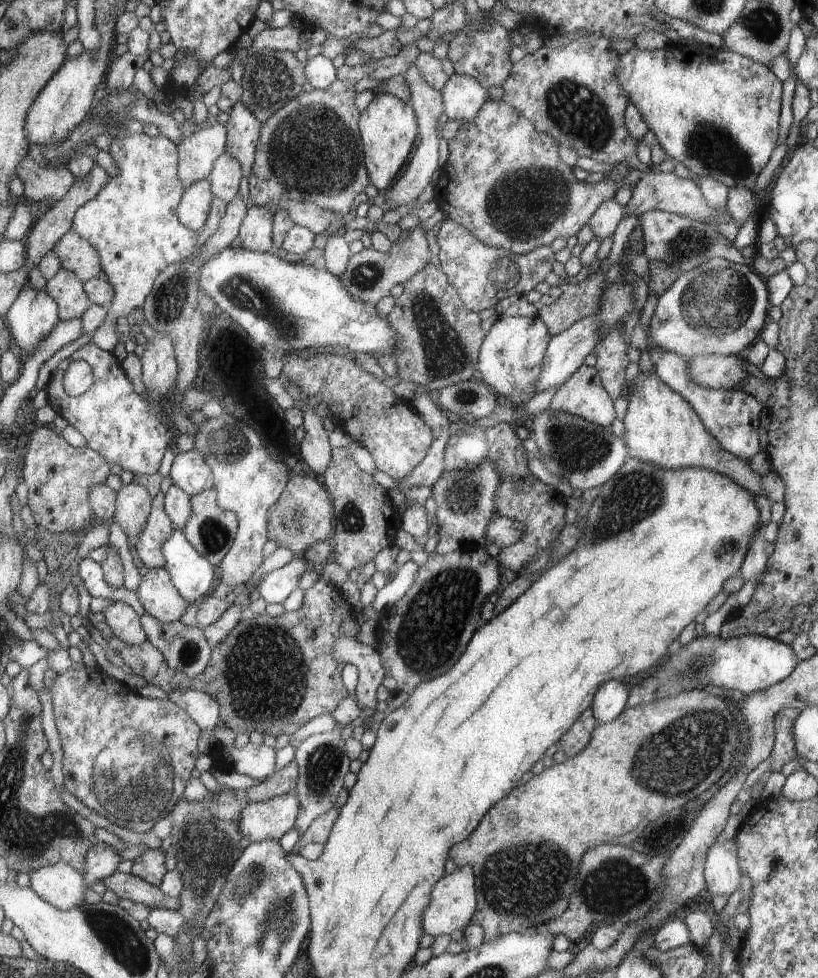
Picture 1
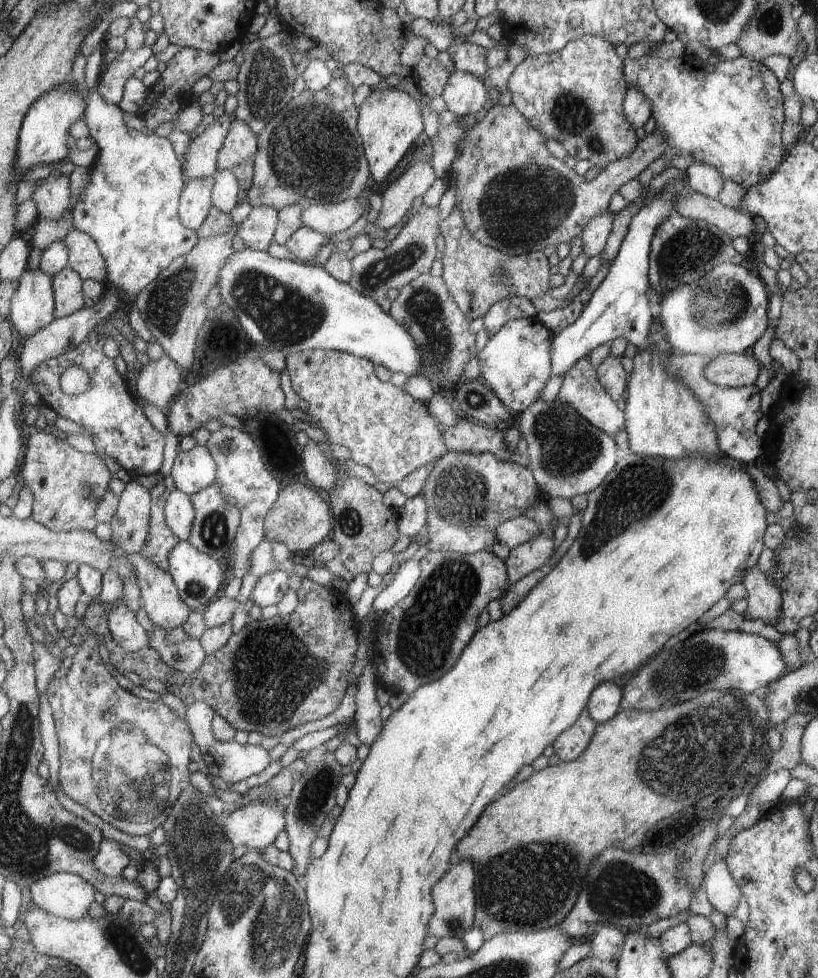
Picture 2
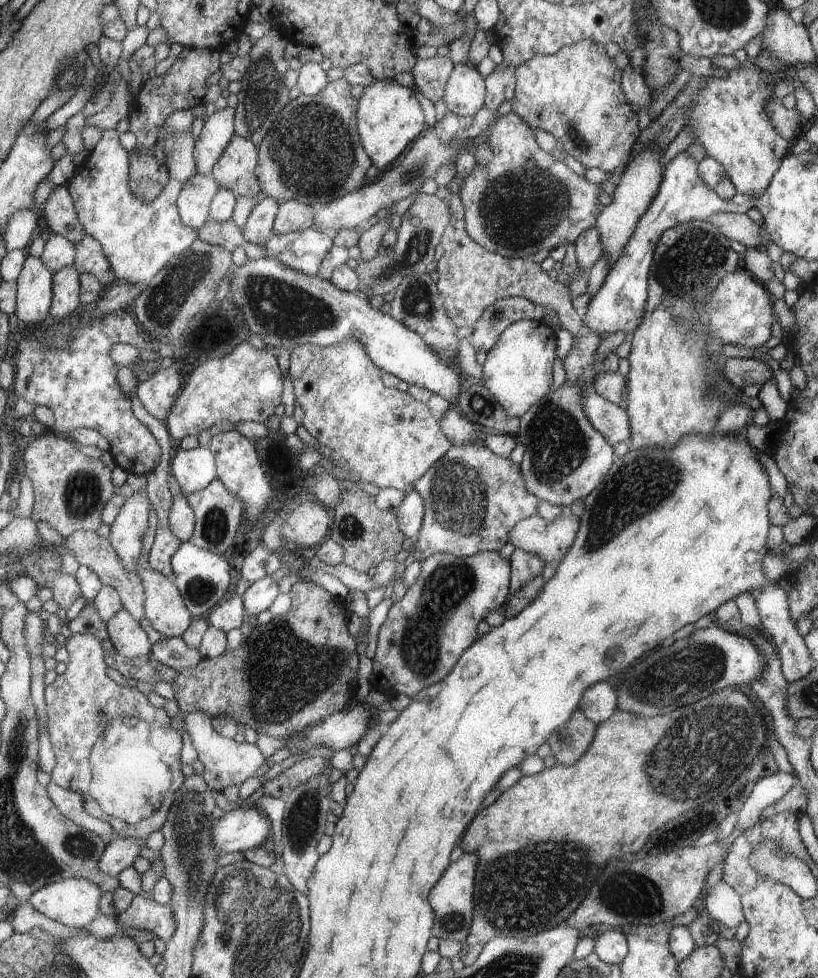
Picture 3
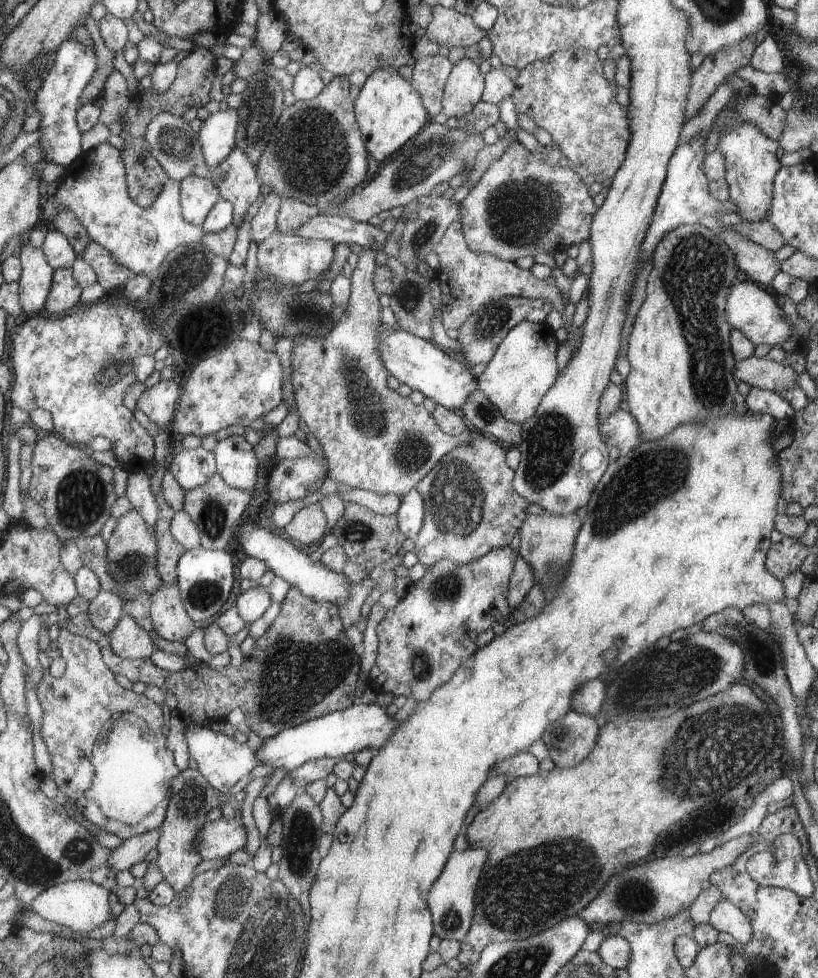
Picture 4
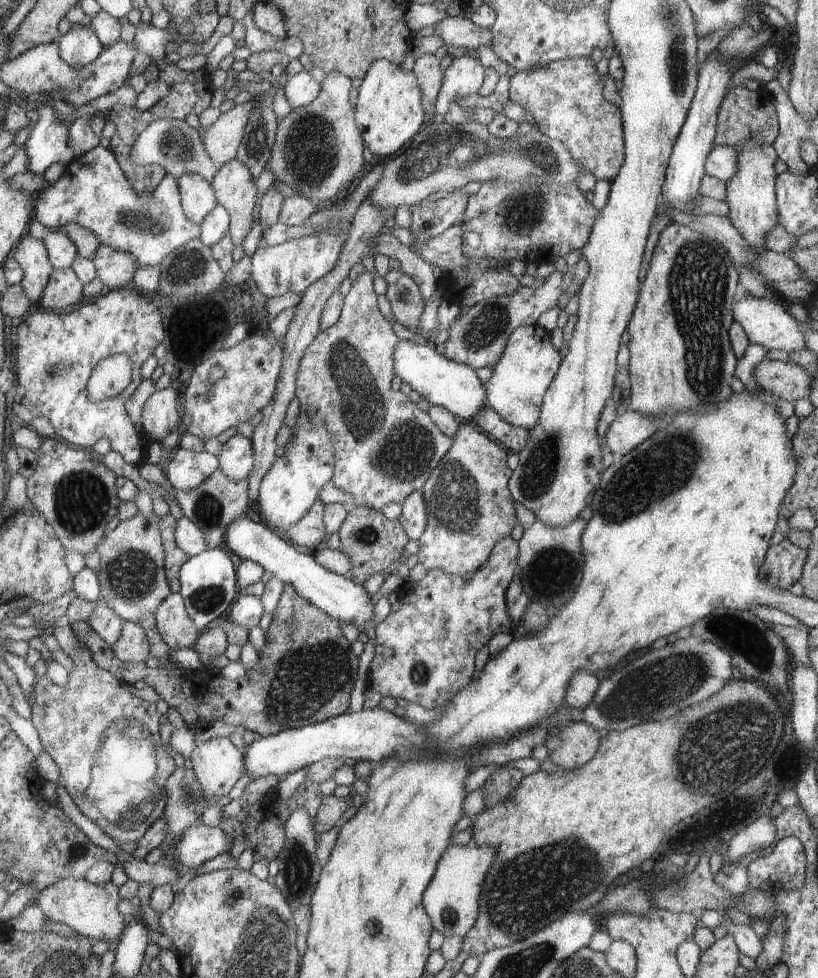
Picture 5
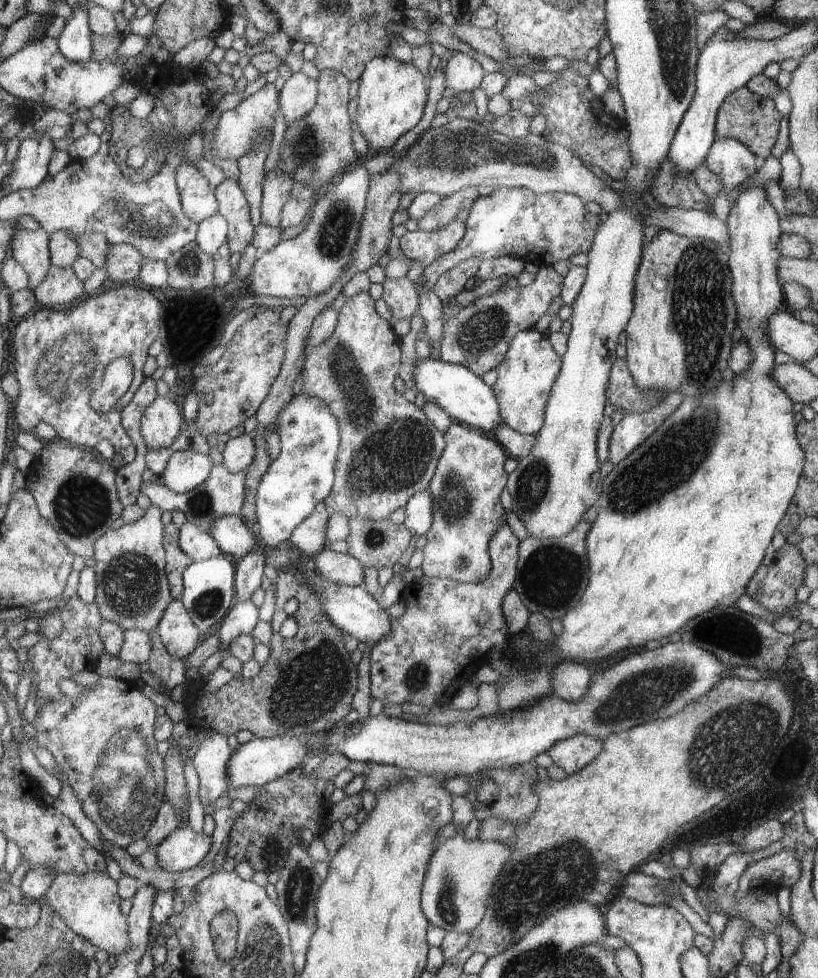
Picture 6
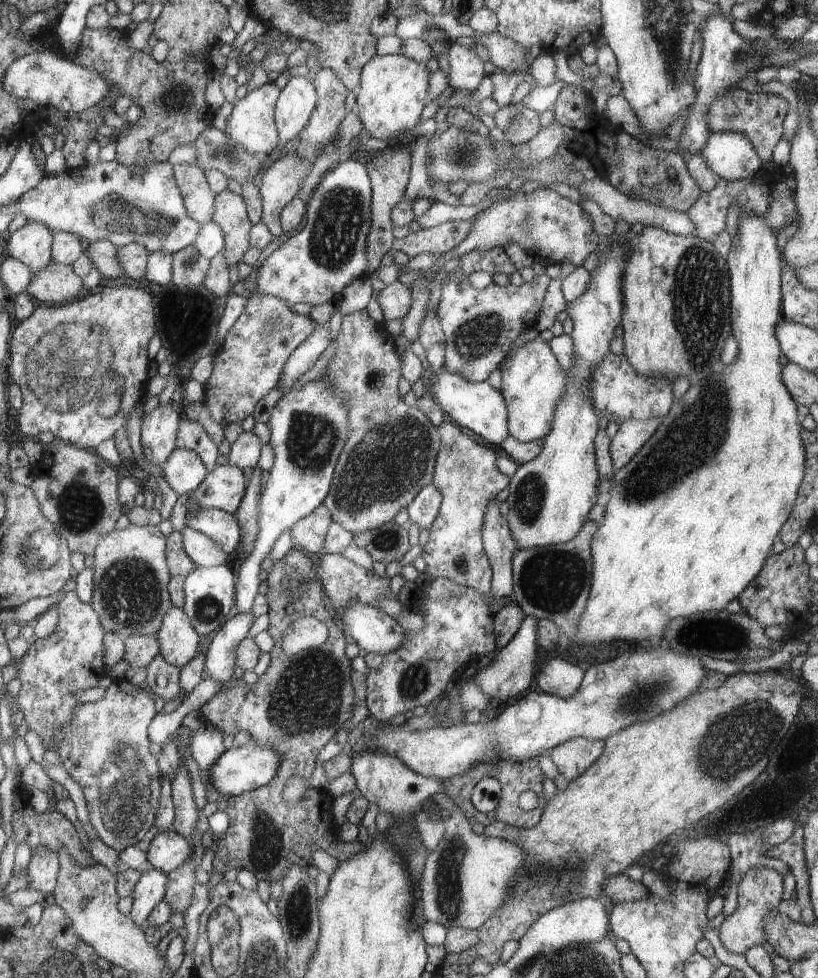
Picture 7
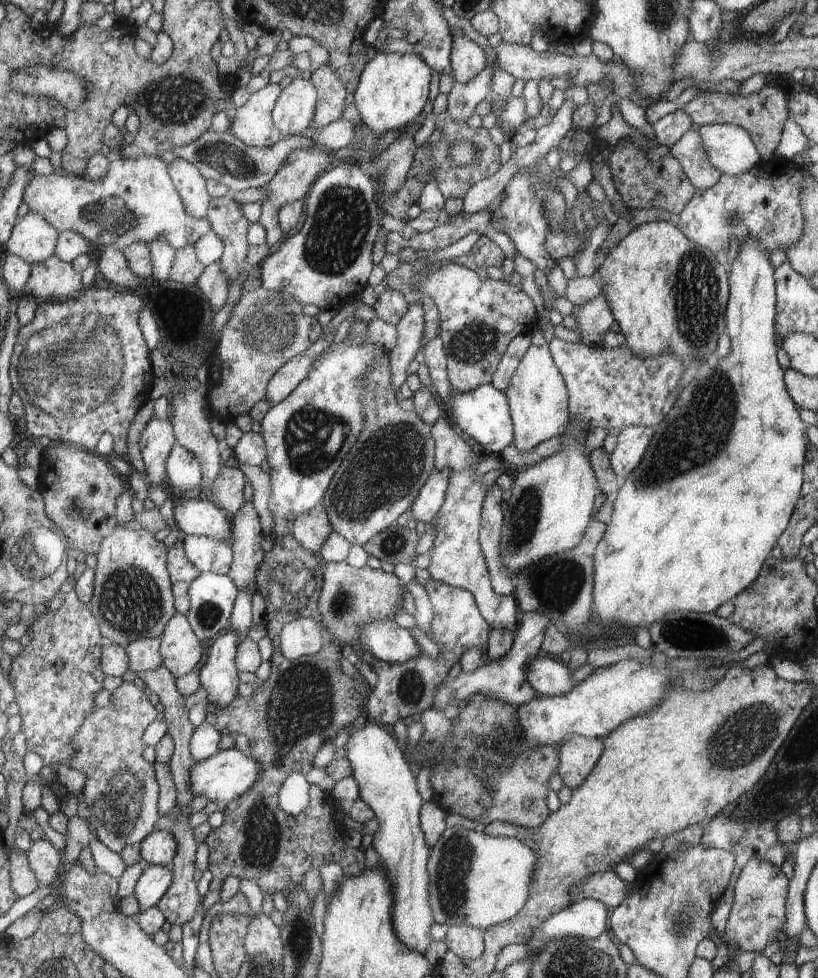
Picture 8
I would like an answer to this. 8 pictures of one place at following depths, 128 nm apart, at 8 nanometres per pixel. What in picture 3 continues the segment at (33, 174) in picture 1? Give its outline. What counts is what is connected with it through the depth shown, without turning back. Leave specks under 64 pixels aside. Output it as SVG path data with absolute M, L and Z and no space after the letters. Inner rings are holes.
M65 185L54 188L39 211L39 215L46 218L46 224L51 232L66 237L66 240L75 246L85 235L71 194Z

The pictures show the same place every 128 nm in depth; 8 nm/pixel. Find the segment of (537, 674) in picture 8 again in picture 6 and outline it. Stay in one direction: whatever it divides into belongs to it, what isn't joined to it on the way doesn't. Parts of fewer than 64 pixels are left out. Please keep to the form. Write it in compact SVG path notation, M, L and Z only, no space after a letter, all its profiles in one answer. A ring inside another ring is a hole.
M562 662L554 672L554 696L565 701L578 702L589 690L590 671L582 664Z

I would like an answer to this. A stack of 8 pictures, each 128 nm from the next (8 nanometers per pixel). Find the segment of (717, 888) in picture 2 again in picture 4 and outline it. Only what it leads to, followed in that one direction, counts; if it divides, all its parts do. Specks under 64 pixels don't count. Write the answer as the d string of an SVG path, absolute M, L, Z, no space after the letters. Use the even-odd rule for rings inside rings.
M722 899L722 902L713 908L709 923L718 932L728 932L737 945L745 947L752 940L752 925L738 906L728 899Z

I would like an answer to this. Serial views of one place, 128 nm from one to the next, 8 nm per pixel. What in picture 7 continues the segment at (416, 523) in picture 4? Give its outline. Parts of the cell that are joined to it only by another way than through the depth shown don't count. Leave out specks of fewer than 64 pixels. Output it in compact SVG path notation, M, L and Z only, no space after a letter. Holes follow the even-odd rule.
M433 482L426 485L406 508L411 522L418 525L420 530L428 529L438 516L442 501L440 489Z

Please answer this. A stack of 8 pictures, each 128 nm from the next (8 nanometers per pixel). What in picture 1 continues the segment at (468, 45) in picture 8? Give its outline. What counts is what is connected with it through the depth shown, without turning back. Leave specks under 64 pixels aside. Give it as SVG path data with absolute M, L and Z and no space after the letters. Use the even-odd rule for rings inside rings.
M454 73L441 90L444 113L448 118L461 120L463 124L476 119L488 100L484 86L474 77Z

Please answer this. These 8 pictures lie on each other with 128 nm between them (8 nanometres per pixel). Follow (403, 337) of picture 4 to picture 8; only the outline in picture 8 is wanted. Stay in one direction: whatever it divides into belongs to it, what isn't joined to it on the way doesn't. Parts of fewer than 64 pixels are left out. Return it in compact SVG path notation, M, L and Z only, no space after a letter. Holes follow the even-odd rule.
M490 384L479 386L476 390L465 393L453 390L450 410L462 432L475 440L476 445L488 455L498 456L506 447L512 445L516 438L508 397Z

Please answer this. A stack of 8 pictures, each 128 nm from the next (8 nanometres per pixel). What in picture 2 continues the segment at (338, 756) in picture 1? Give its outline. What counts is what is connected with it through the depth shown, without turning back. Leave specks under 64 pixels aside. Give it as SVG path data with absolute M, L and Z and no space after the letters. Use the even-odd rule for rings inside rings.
M325 744L311 748L302 759L307 764L306 772L293 784L293 789L285 801L286 816L286 834L289 836L290 856L294 864L289 870L294 873L298 880L303 881L305 872L313 862L312 846L316 836L318 836L318 828L326 820L326 814L336 805L335 795L336 788L341 783L342 766L338 762L334 752L326 750Z

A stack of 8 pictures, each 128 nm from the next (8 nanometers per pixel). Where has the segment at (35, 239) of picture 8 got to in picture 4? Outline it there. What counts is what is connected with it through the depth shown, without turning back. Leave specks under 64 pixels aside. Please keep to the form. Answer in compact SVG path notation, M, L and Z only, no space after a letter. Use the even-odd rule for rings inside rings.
M26 242L21 244L17 254L22 267L18 280L21 304L24 306L25 316L36 314L45 308L56 270L41 247Z

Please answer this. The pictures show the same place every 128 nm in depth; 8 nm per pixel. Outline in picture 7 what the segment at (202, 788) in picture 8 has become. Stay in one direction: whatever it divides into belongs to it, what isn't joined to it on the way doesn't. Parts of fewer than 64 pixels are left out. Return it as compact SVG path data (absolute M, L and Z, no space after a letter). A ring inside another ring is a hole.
M254 743L241 747L232 746L230 749L226 749L212 766L209 782L223 796L237 797L267 785L276 776L281 760L282 756L273 746Z

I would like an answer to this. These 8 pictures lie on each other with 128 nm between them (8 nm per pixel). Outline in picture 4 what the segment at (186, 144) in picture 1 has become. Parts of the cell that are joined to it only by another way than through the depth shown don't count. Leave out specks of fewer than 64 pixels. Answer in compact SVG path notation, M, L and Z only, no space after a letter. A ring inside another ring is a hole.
M228 108L212 113L197 132L204 160L210 169L217 167L236 147L238 110Z

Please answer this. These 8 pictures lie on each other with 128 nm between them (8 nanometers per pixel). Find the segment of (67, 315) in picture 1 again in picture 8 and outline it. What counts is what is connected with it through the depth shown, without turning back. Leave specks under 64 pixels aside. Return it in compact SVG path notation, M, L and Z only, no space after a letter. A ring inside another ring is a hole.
M54 254L44 262L31 264L31 275L22 291L38 301L56 301L56 298L70 298L74 294L74 290L76 292L82 290L80 274L78 274L72 263L60 260Z

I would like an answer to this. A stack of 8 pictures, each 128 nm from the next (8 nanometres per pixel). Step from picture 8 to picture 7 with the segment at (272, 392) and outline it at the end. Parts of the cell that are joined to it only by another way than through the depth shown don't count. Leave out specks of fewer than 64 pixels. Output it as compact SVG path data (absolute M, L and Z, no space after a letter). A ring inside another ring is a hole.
M328 323L324 326L317 326L313 335L310 335L292 355L289 356L281 376L280 382L277 384L284 393L290 391L290 388L298 382L298 379L310 370L320 354L326 350L326 347L332 342L330 332L328 331Z

